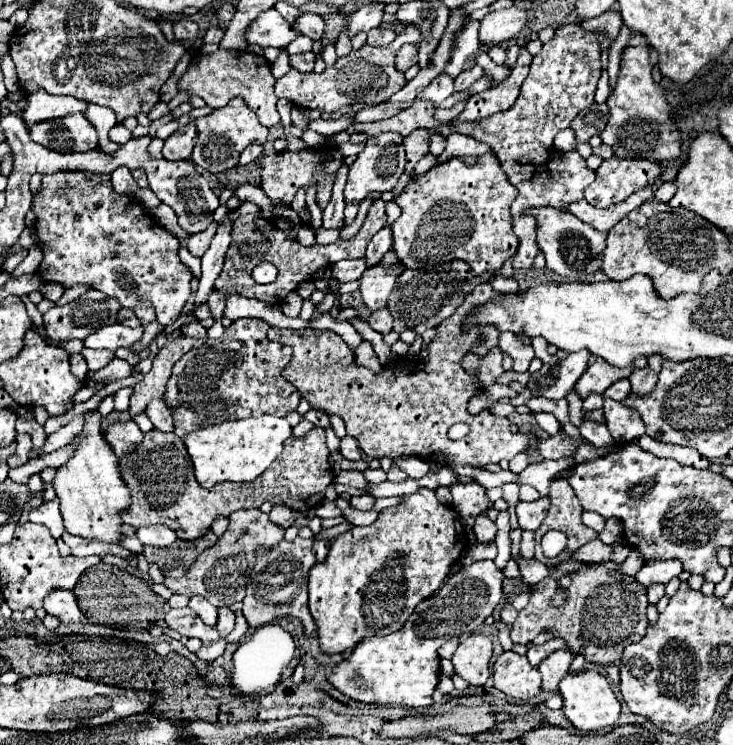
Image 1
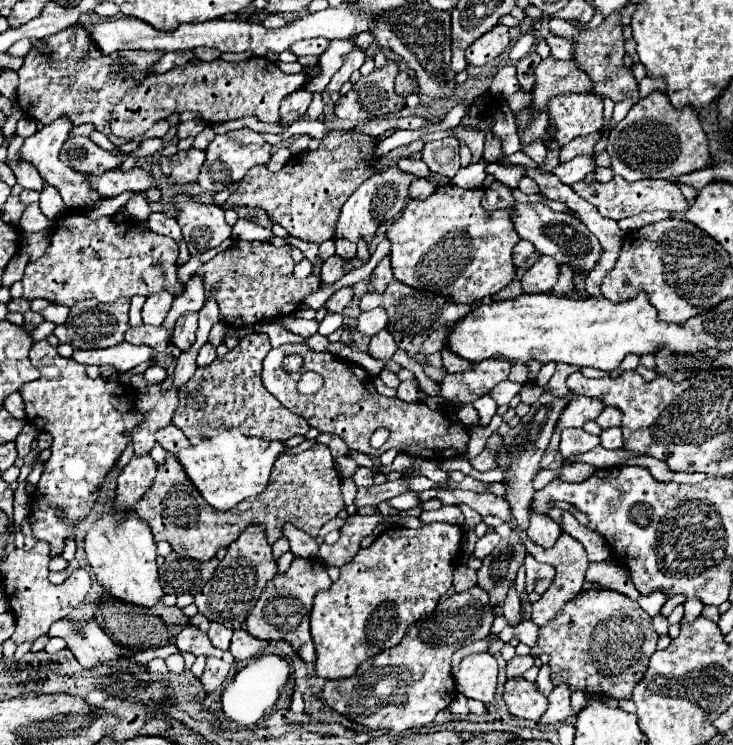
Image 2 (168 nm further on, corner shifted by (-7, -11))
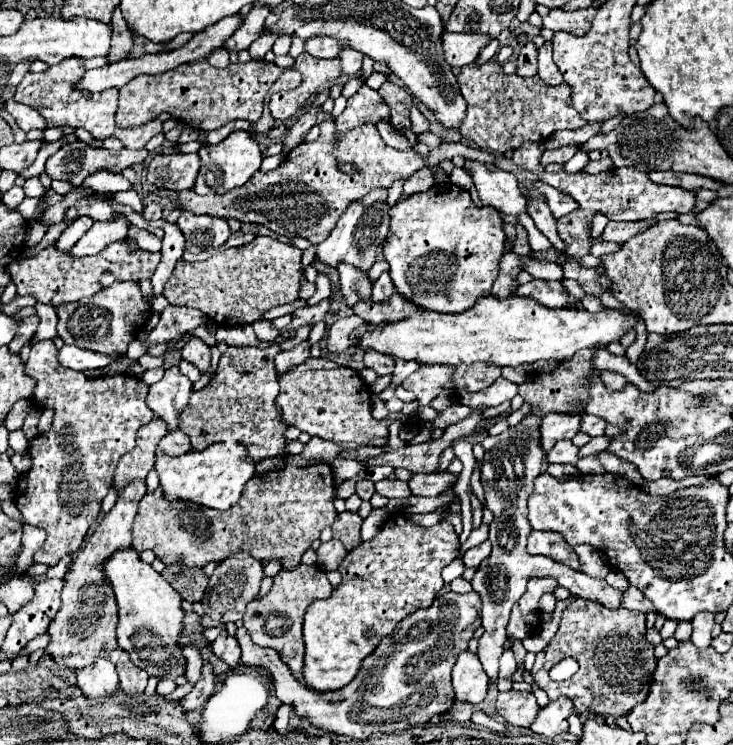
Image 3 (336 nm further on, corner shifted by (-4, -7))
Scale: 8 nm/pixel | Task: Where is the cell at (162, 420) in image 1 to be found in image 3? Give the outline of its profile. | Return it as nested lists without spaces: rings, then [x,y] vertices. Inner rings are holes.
[[[181,430],[177,432],[169,432],[167,436],[161,438],[159,446],[157,446],[157,456],[181,456],[187,454],[191,450],[189,444],[189,436]]]

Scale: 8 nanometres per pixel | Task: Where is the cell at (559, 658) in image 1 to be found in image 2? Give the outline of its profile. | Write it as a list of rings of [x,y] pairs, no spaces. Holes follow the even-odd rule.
[[[558,684],[554,686],[552,694],[548,696],[548,710],[540,718],[544,724],[554,724],[554,722],[564,722],[570,716],[570,686],[568,684]]]

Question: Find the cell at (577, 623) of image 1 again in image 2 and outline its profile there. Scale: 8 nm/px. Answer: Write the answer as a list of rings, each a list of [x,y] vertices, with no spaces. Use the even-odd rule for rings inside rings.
[[[592,588],[568,600],[556,618],[538,628],[538,640],[531,648],[531,655],[550,656],[548,664],[554,684],[566,682],[572,690],[604,692],[622,700],[632,696],[634,686],[648,666],[648,658],[656,650],[656,640],[658,634],[652,628],[652,618],[638,602],[616,590]]]

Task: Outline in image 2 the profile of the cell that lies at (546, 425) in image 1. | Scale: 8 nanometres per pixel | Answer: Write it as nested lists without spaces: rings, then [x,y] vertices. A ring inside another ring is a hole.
[[[566,428],[564,432],[560,432],[560,452],[564,458],[568,458],[570,454],[592,450],[598,444],[600,444],[600,436],[590,436],[582,428],[578,428],[578,430]]]

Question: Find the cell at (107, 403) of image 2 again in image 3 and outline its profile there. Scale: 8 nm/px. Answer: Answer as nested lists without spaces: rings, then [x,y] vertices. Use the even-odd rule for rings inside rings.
[[[51,340],[37,342],[31,348],[31,356],[25,364],[25,374],[37,380],[37,386],[33,390],[35,404],[41,408],[53,408],[55,418],[49,432],[39,434],[29,442],[27,452],[33,464],[29,472],[25,472],[17,482],[15,504],[21,512],[23,524],[37,526],[47,532],[47,538],[43,546],[35,552],[33,560],[47,566],[55,566],[65,554],[73,554],[81,548],[89,526],[97,520],[101,512],[101,500],[107,496],[113,484],[113,472],[117,462],[123,454],[135,448],[137,430],[151,422],[153,412],[149,412],[149,408],[145,406],[149,386],[131,374],[87,378],[81,372],[61,368],[61,364],[57,364],[57,348]]]

